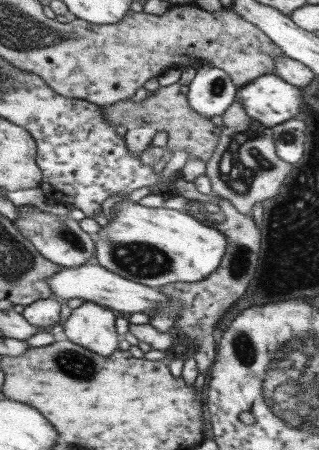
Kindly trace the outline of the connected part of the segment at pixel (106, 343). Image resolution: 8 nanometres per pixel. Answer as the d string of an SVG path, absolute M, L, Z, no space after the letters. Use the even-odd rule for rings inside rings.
M84 301L78 307L70 309L69 317L61 325L63 333L60 337L105 357L117 350L117 343L120 339L113 327L114 321L113 310L90 301Z

